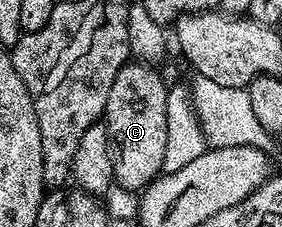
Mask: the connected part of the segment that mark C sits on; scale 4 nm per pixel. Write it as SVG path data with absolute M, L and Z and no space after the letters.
M126 63L111 83L111 95L107 95L103 121L109 131L113 179L130 191L148 186L165 167L169 89L153 69L149 63Z

